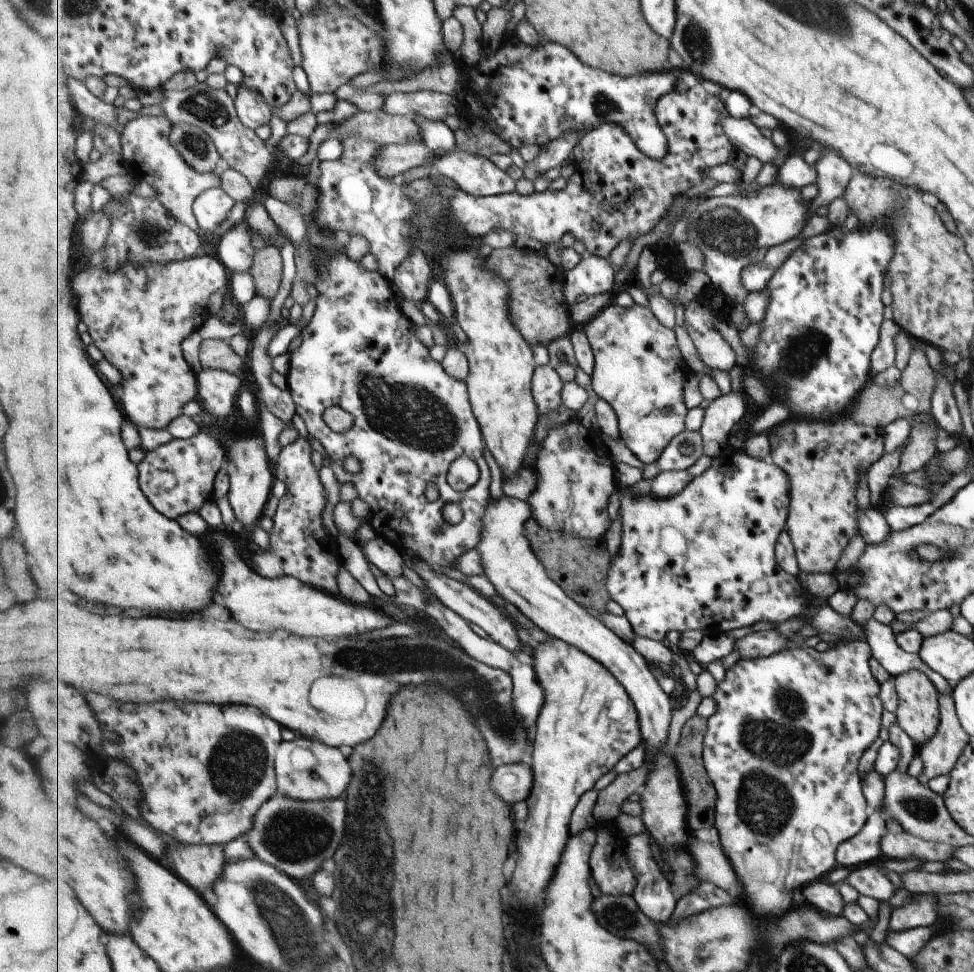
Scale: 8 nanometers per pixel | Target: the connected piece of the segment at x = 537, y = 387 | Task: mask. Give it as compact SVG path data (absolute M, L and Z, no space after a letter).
M551 364L537 365L534 372L534 397L539 405L539 416L561 408L564 382Z

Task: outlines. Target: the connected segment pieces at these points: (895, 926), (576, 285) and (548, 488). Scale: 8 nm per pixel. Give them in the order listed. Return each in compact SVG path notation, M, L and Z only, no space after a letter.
M911 894L911 900L903 906L892 908L888 928L891 932L932 926L937 920L935 894Z
M585 254L579 266L566 271L566 304L576 303L577 296L607 294L616 288L617 271L609 259L599 255Z
M577 419L571 420L565 426L557 426L549 430L549 436L540 445L535 460L535 472L537 476L537 488L529 498L529 506L533 509L532 517L541 524L541 528L549 530L549 533L567 533L571 537L584 539L600 539L609 530L611 518L607 515L609 495L619 491L620 487L615 480L615 461L609 447L603 446L597 436L600 429L585 428Z

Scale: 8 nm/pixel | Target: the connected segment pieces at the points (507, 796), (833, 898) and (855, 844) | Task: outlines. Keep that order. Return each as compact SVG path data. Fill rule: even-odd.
M509 764L495 768L495 790L505 802L521 802L527 800L531 786L535 780L535 772L530 764Z
M825 880L815 881L813 884L805 885L802 888L806 903L817 907L817 910L833 916L841 916L844 902L837 892L836 885L826 883Z
M868 810L866 816L868 820L863 828L853 838L838 846L835 854L836 866L852 870L883 858L883 852L879 850L879 840L887 832L884 818L877 810Z

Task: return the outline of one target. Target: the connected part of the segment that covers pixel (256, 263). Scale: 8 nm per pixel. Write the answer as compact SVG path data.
M273 245L255 248L250 274L257 288L257 294L273 300L283 288L284 262L281 249Z

